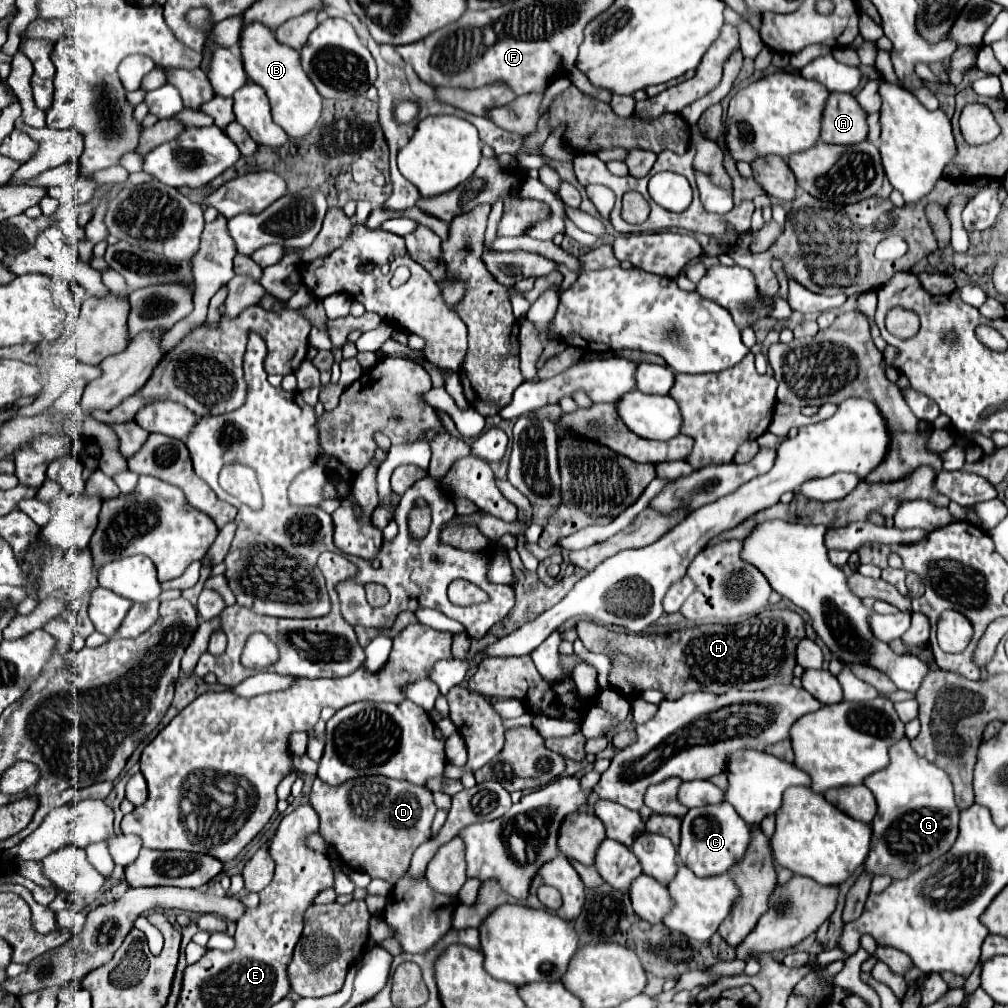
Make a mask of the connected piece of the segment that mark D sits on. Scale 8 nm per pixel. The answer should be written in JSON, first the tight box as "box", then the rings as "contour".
{"box":[310,776,436,884],"contour":[[[386,776],[350,778],[338,786],[328,786],[316,778],[310,792],[310,804],[320,818],[320,834],[336,848],[340,860],[356,872],[366,872],[370,878],[380,878],[390,884],[394,884],[408,870],[414,848],[430,838],[430,824],[436,814],[436,804],[428,788]]]}

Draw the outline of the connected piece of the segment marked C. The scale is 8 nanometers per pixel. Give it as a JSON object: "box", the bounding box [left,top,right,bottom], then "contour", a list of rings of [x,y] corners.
{"box":[678,802,750,876],"contour":[[[728,802],[692,808],[682,818],[682,842],[678,854],[682,864],[688,866],[698,876],[724,874],[746,852],[750,840],[748,836],[750,836],[748,824],[738,816],[738,812]]]}

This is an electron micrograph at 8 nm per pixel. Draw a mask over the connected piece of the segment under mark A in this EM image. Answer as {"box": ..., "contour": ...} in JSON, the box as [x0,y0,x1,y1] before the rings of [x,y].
{"box":[822,92,866,144],"contour":[[[830,92],[822,112],[822,140],[830,144],[858,144],[866,140],[866,114],[852,94]]]}

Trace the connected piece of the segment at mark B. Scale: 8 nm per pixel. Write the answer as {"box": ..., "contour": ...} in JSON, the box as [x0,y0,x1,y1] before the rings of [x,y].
{"box":[240,22,322,138],"contour":[[[250,22],[240,32],[240,52],[248,78],[254,84],[262,86],[268,94],[274,122],[280,124],[290,138],[302,138],[310,134],[322,114],[322,98],[302,70],[300,54],[296,50],[290,50],[290,46],[280,44],[274,32],[262,22]]]}

